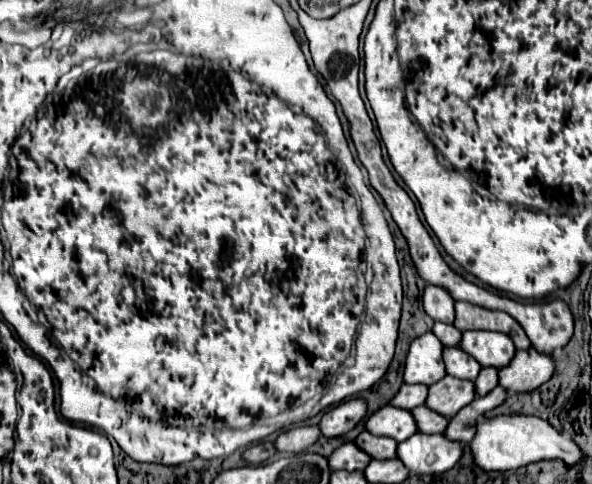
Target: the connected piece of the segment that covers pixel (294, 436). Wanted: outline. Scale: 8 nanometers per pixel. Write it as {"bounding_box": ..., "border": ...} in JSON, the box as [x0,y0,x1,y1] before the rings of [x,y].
{"bounding_box":[274,426,322,454],"border":[[[298,426],[298,428],[290,428],[282,432],[278,440],[274,442],[274,446],[282,452],[298,454],[298,452],[308,450],[320,436],[322,436],[320,426]]]}

